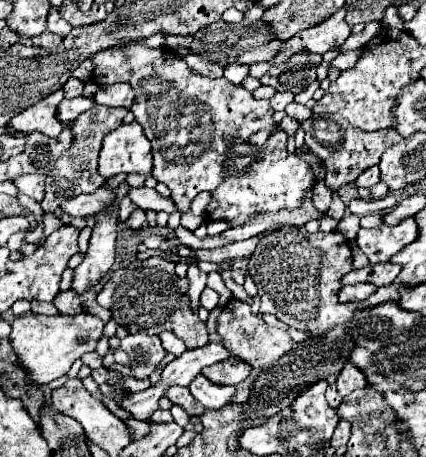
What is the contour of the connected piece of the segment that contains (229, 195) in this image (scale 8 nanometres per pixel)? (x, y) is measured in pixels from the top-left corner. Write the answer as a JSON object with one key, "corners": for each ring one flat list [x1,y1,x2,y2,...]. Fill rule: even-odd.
{"corners":[[276,131,266,145,256,153,256,159,248,167,246,173,232,175,220,189,212,191,212,199,206,207,208,219,224,219,230,227,242,225,252,219,252,215,260,211,280,211,280,209,296,209,302,203,302,195,308,187,314,187,314,175,310,165,300,157,288,153,286,149,288,135,284,131]]}

